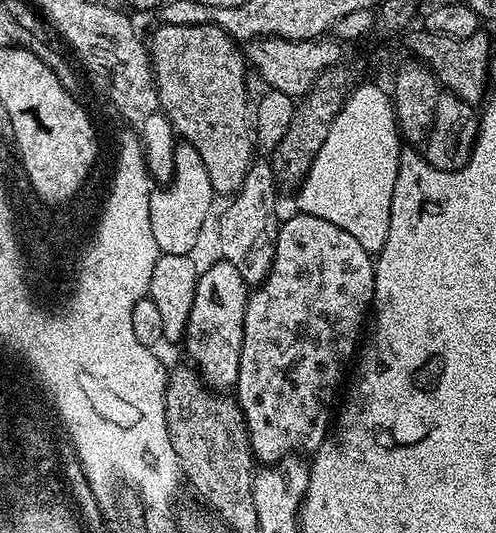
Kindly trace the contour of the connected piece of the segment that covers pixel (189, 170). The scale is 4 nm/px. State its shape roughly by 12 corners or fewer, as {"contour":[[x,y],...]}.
{"contour":[[178,144],[169,183],[150,192],[162,254],[194,252],[215,200],[203,159]]}

